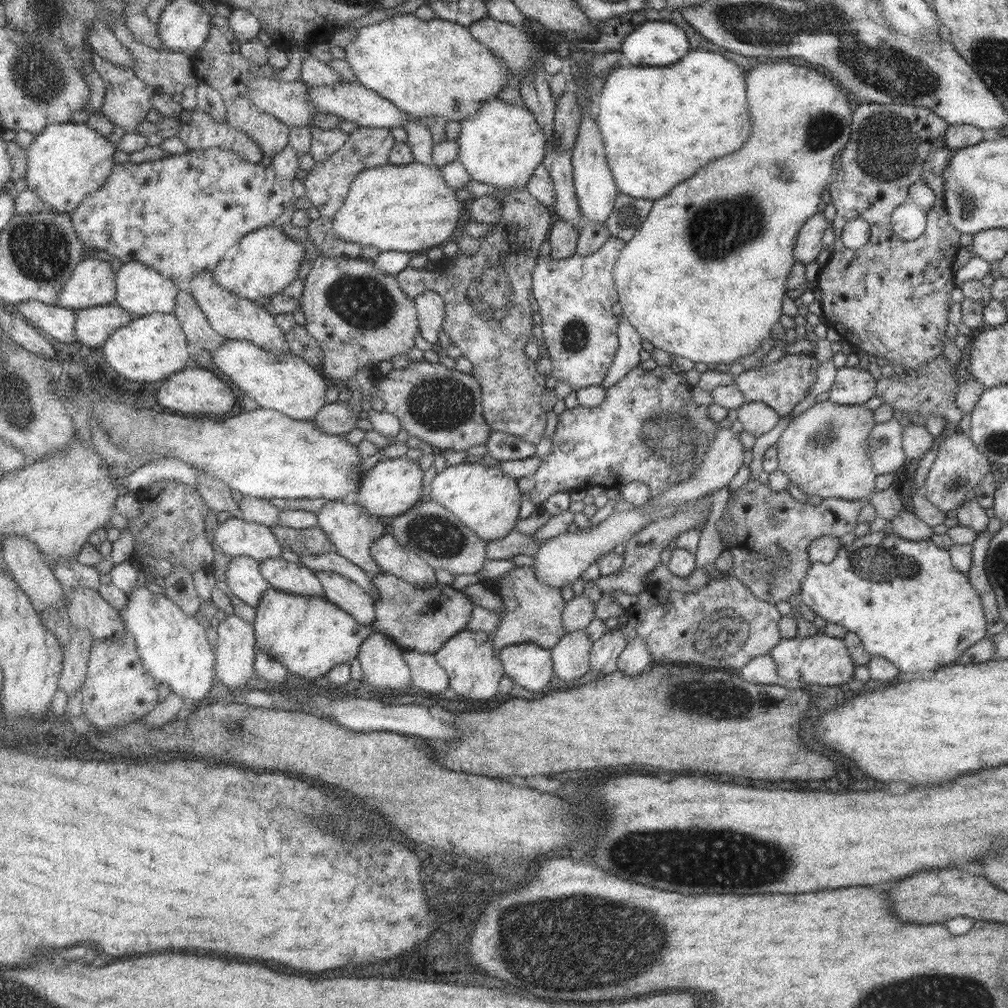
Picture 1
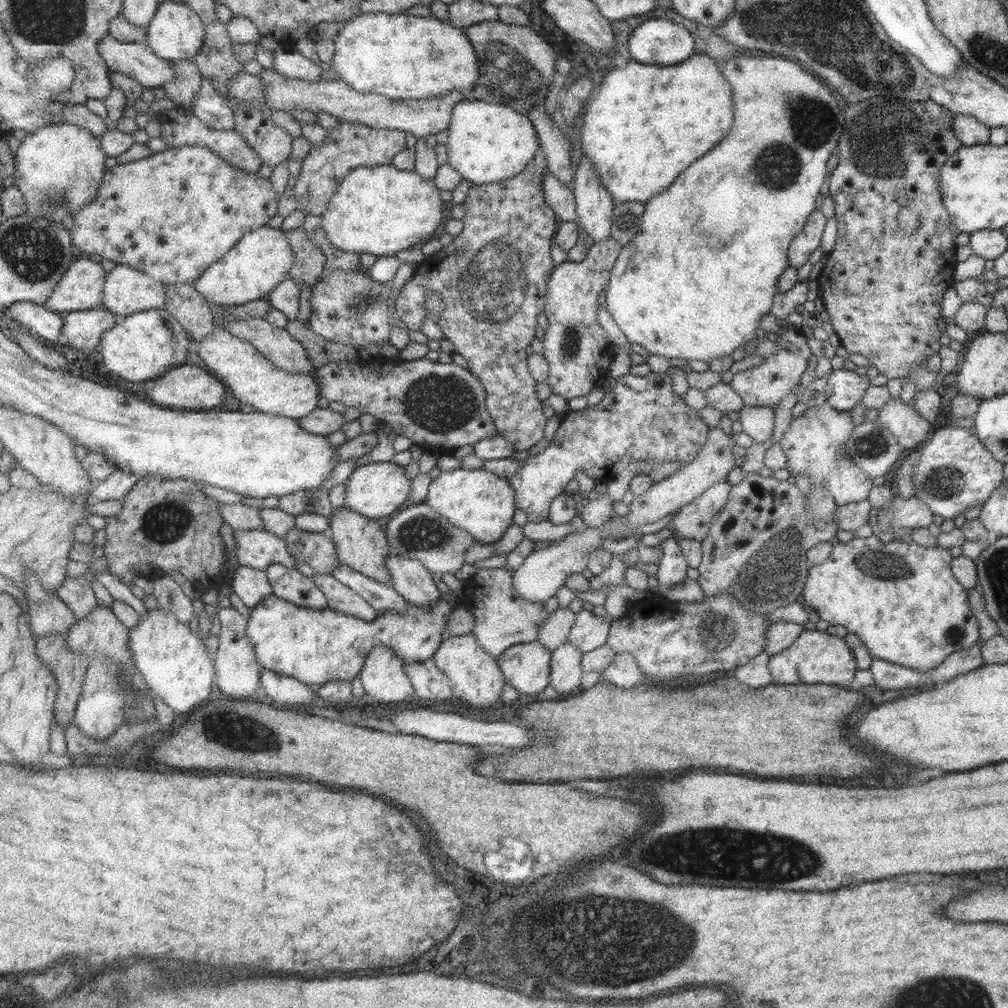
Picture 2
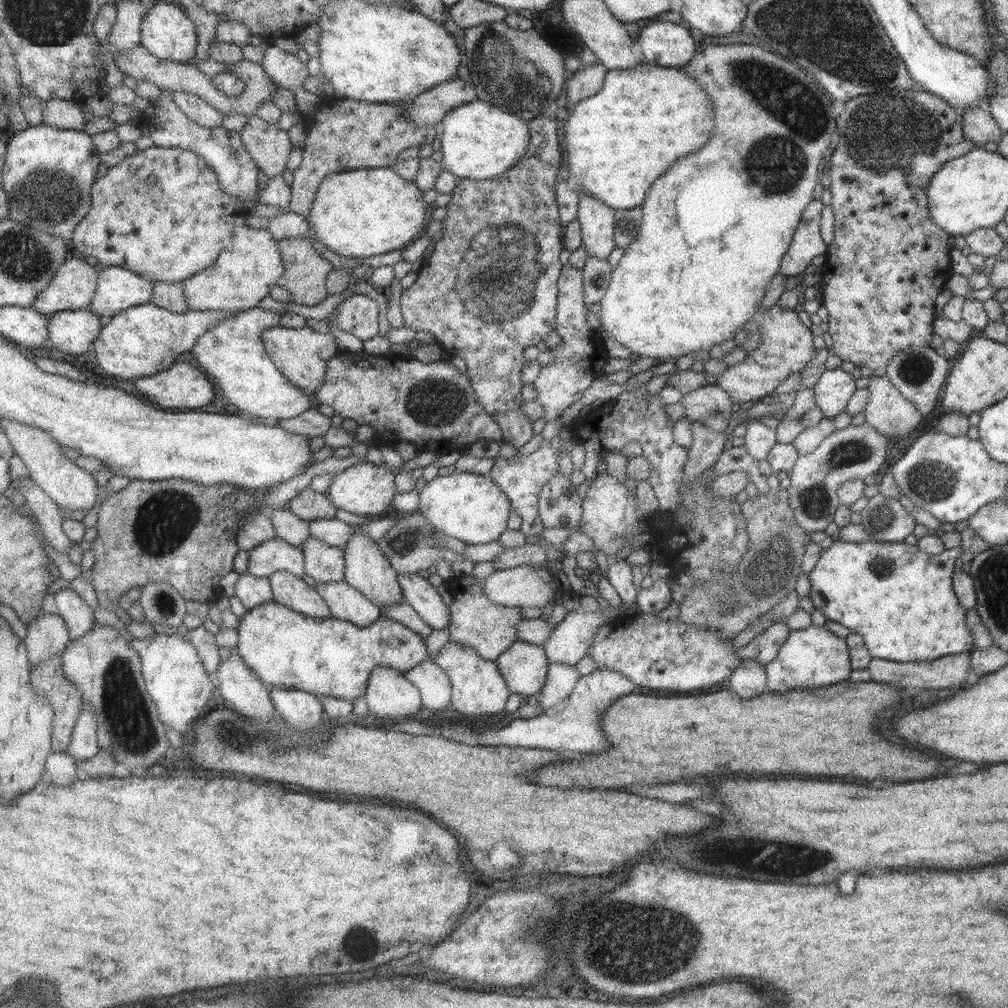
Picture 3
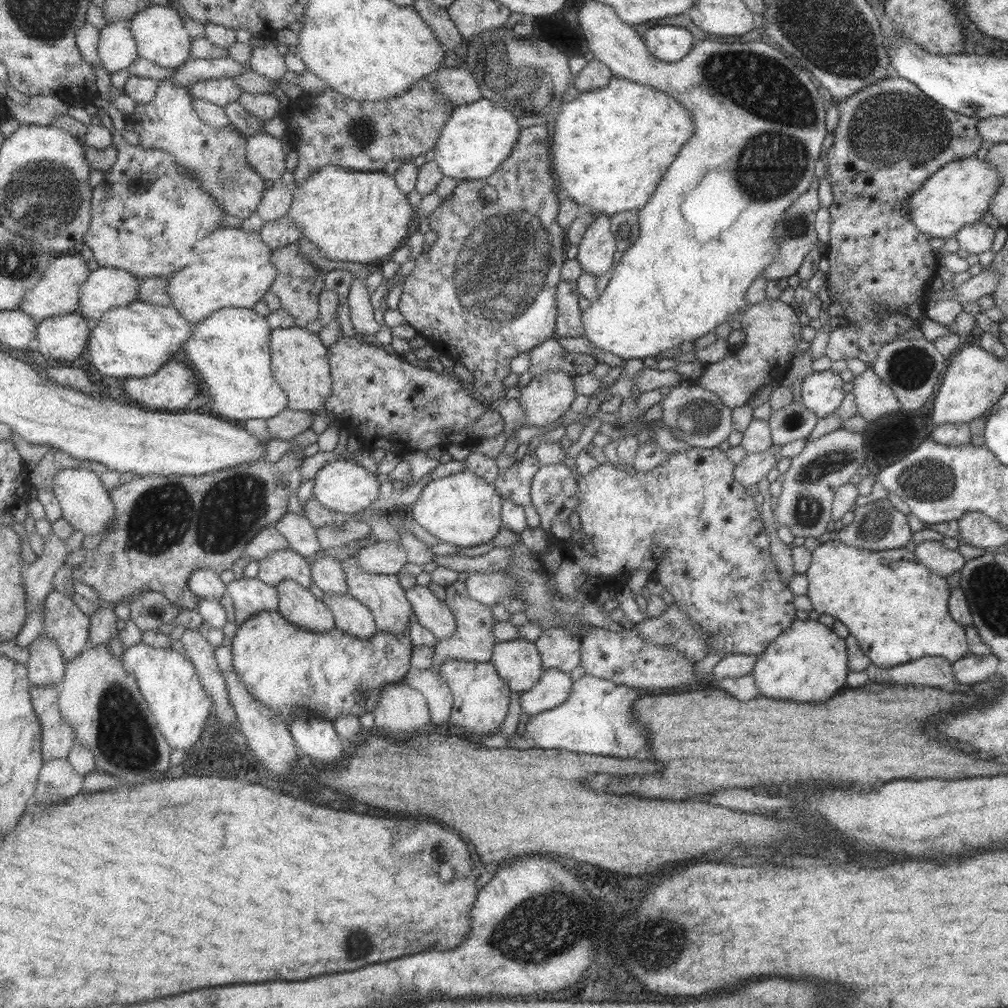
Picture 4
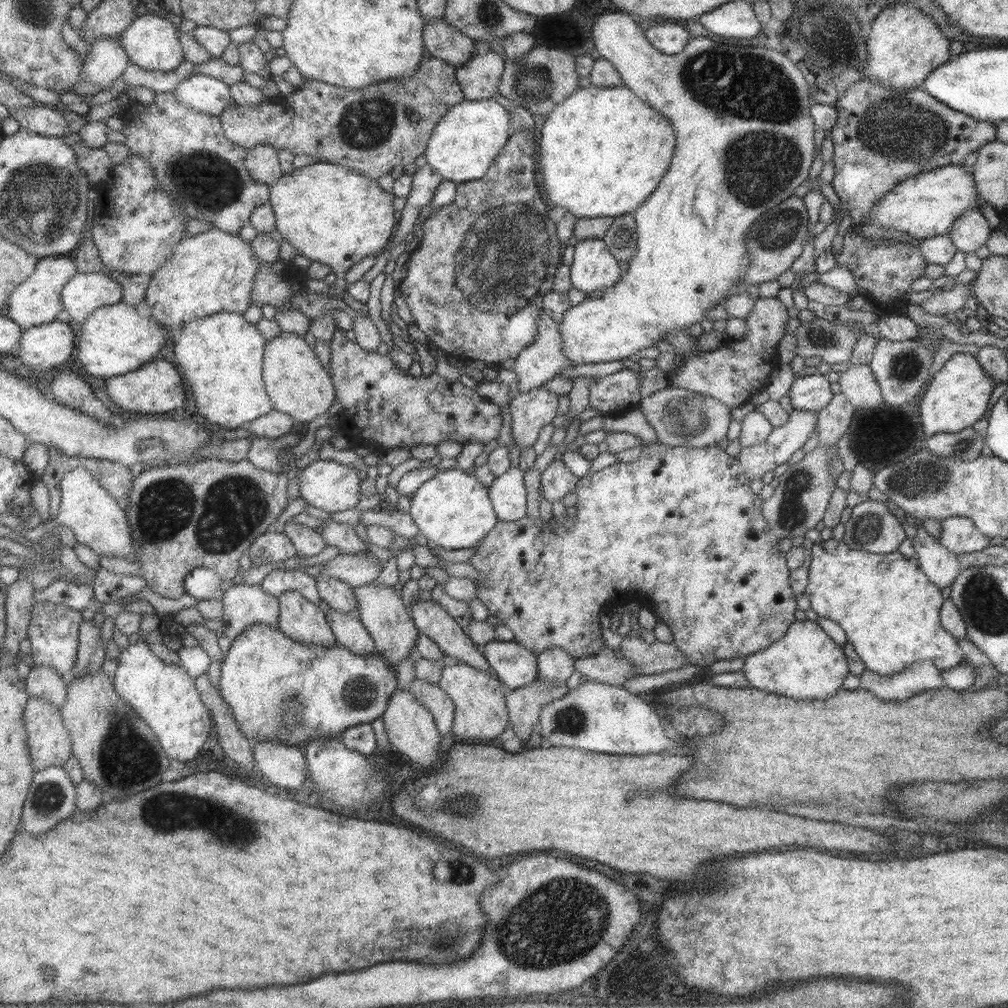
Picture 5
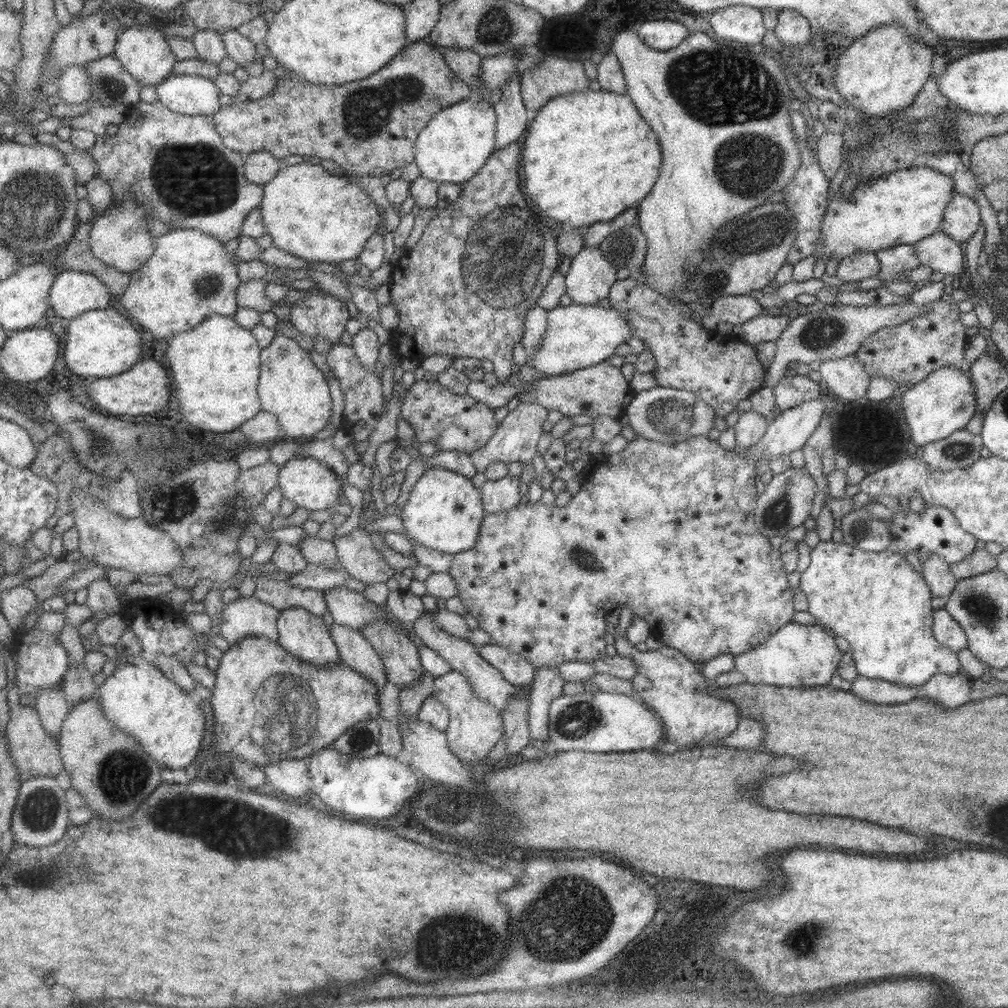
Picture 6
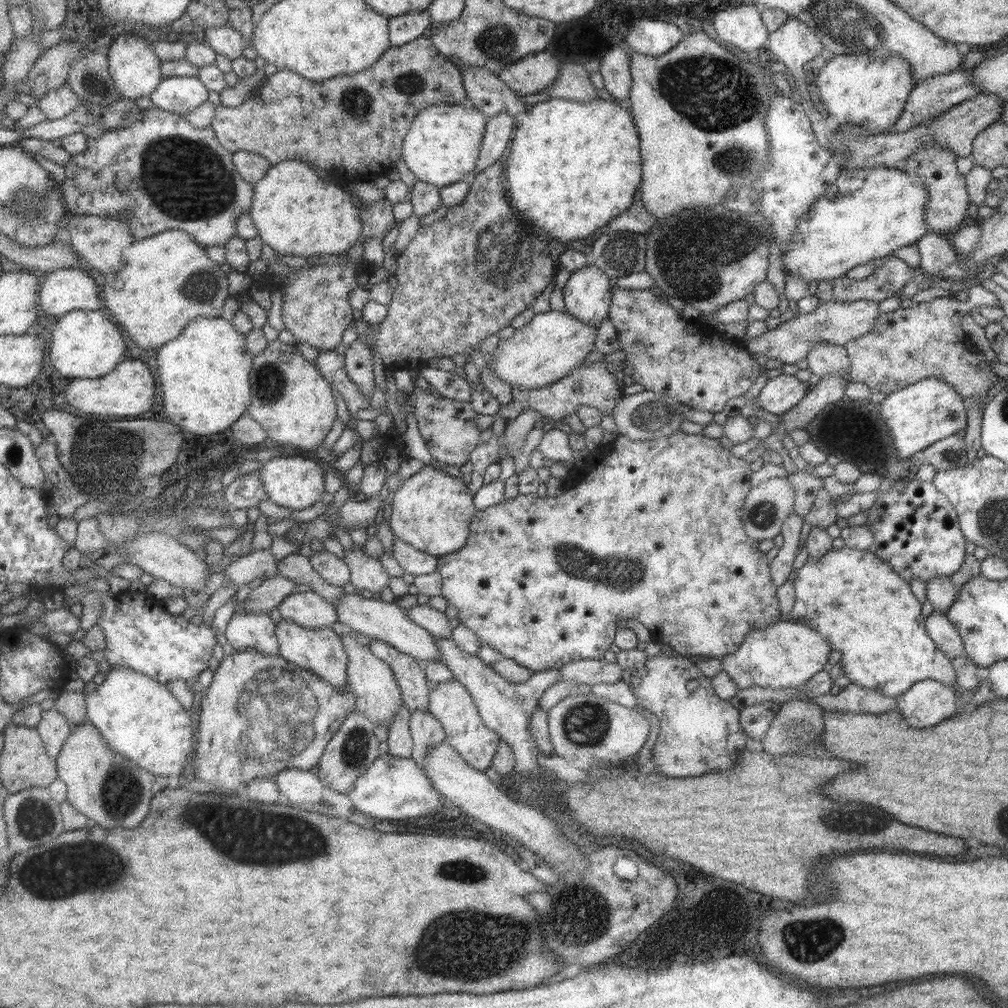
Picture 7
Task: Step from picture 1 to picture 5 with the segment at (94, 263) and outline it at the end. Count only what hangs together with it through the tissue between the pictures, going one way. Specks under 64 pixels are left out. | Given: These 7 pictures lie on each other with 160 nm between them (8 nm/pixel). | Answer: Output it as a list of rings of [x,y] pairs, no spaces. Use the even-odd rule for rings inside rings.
[[[72,255],[43,257],[39,261],[35,274],[14,290],[10,296],[10,302],[5,308],[5,314],[13,317],[25,330],[49,324],[63,310],[66,310],[62,299],[63,289],[74,276],[77,276],[78,272],[79,267]]]

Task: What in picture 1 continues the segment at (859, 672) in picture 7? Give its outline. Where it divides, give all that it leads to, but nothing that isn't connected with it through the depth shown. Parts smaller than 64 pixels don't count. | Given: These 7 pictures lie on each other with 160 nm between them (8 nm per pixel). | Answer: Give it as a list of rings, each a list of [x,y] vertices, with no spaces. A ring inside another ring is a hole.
[[[883,531],[867,533],[865,536],[857,537],[850,545],[841,545],[830,563],[814,562],[810,563],[803,580],[799,585],[799,596],[801,602],[810,608],[816,616],[839,626],[843,626],[849,632],[855,633],[861,641],[865,652],[871,657],[881,656],[896,666],[901,672],[912,672],[916,676],[925,670],[935,670],[943,664],[949,665],[950,662],[961,656],[965,650],[973,646],[975,642],[981,640],[986,634],[986,623],[984,612],[979,600],[979,595],[973,590],[967,573],[958,571],[950,561],[950,554],[947,550],[938,548],[931,539],[909,540],[894,534],[886,534]]]

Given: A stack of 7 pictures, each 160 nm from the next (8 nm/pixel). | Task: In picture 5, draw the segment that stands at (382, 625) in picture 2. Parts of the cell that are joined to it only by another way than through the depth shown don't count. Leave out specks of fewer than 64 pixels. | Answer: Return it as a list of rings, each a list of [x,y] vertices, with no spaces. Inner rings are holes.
[[[265,624],[247,626],[233,639],[224,653],[218,682],[219,692],[229,705],[239,730],[248,739],[277,741],[299,748],[306,739],[339,736],[348,726],[371,723],[379,718],[397,686],[396,668],[391,668],[375,650],[369,656],[359,656],[337,642],[326,647],[292,641],[277,628]]]

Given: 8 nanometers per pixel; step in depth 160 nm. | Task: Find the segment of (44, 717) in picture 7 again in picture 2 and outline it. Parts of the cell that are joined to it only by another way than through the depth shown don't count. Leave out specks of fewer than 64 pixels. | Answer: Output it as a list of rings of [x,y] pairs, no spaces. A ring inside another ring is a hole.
[[[24,568],[26,576],[31,630],[39,638],[49,633],[69,634],[78,622],[73,610],[56,592],[47,592],[46,586],[32,568]]]

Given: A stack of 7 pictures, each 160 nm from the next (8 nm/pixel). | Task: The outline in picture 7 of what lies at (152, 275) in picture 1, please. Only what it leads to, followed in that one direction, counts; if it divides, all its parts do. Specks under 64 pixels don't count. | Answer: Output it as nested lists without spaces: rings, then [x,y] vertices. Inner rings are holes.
[[[79,268],[47,273],[40,291],[40,306],[47,320],[73,310],[99,310],[104,308],[103,299],[95,278]]]

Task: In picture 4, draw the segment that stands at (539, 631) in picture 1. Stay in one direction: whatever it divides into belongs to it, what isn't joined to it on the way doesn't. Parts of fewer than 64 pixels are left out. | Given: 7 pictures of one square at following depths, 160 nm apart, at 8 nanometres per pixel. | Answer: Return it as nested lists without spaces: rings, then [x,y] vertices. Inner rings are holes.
[[[455,579],[451,584],[444,587],[445,604],[451,610],[456,621],[455,633],[451,637],[444,638],[435,644],[433,659],[431,659],[431,669],[436,673],[438,667],[449,658],[455,660],[488,662],[491,659],[493,645],[496,643],[492,637],[491,629],[496,624],[491,608],[471,600],[469,595],[465,594],[465,583]]]

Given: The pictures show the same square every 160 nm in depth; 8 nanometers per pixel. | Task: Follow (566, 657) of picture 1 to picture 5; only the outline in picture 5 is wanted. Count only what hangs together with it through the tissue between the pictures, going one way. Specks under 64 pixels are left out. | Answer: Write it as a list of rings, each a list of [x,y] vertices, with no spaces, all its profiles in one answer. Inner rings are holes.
[[[537,678],[529,685],[506,690],[508,724],[515,735],[521,740],[527,740],[531,734],[531,726],[538,723],[540,708],[565,696],[568,690],[566,683],[553,685]]]

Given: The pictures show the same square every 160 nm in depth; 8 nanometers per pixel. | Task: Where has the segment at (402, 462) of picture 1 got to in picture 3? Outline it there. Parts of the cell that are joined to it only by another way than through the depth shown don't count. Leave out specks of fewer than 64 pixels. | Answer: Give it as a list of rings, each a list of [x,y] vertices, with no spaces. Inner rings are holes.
[[[359,460],[357,463],[351,463],[349,468],[335,474],[324,494],[336,509],[341,508],[363,517],[369,514],[381,514],[387,506],[392,504],[392,498],[397,493],[393,478],[393,472],[384,463],[375,465]]]

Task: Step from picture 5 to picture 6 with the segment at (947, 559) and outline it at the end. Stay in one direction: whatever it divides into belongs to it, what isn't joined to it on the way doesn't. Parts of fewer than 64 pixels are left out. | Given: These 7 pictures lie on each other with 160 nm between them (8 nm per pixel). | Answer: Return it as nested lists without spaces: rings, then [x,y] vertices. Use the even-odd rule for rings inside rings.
[[[930,554],[921,565],[921,574],[931,596],[949,596],[958,580],[953,576],[946,562],[936,554]]]

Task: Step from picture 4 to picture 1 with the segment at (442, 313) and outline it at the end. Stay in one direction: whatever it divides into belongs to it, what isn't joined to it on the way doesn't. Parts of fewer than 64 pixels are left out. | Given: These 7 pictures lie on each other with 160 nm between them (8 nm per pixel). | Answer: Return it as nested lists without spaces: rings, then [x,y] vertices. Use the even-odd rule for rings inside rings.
[[[525,188],[523,189],[509,189],[509,191],[503,191],[508,194],[507,199],[503,199],[501,201],[501,195],[495,198],[495,194],[493,197],[499,204],[501,209],[501,216],[499,220],[495,224],[491,225],[491,231],[485,235],[485,237],[479,237],[478,240],[480,242],[478,250],[473,252],[473,254],[468,254],[467,252],[457,251],[454,257],[443,258],[439,262],[431,262],[432,266],[429,271],[424,271],[422,269],[411,268],[408,265],[396,274],[395,280],[399,285],[399,288],[410,298],[415,298],[415,296],[419,296],[423,294],[426,290],[432,290],[440,295],[443,299],[443,322],[441,325],[442,331],[447,334],[450,338],[453,345],[457,346],[459,350],[462,352],[462,355],[469,360],[472,364],[471,374],[475,377],[475,380],[480,384],[481,390],[481,408],[482,415],[484,421],[490,426],[491,431],[495,432],[503,432],[509,433],[510,435],[522,438],[531,444],[536,445],[539,442],[539,439],[542,437],[543,430],[545,430],[545,411],[539,405],[539,397],[542,392],[545,390],[544,376],[538,373],[536,369],[536,362],[529,359],[525,353],[523,352],[523,347],[525,344],[530,341],[531,337],[531,308],[529,307],[529,292],[531,291],[532,285],[532,270],[535,268],[535,264],[537,264],[537,258],[539,258],[539,246],[547,238],[547,233],[549,232],[549,227],[553,224],[555,220],[557,220],[556,216],[553,214],[552,209],[541,204],[539,201],[534,200],[528,193]]]

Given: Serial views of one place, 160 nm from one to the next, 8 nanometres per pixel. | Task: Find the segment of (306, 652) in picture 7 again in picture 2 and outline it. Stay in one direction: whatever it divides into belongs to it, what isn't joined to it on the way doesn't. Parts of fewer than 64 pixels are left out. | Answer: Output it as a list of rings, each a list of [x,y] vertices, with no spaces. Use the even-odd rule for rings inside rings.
[[[271,563],[265,568],[271,587],[271,594],[295,606],[321,610],[328,608],[321,590],[315,586],[312,577],[301,575],[296,568]]]

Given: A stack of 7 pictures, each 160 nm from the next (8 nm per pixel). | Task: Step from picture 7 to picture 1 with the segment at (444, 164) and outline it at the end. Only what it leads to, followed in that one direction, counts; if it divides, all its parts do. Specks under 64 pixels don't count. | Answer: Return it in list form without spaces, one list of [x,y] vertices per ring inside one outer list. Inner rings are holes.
[[[495,97],[484,102],[473,118],[460,124],[456,160],[464,166],[471,180],[499,191],[525,188],[535,167],[545,157],[545,136],[524,104],[508,104]]]

